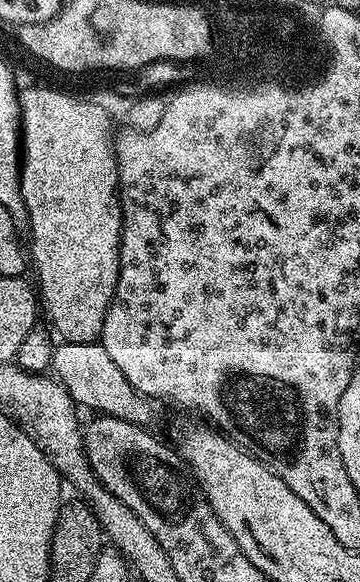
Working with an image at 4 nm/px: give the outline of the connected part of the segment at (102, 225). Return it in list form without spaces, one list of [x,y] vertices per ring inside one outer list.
[[[44,84],[36,89],[25,91],[19,98],[19,116],[21,119],[21,167],[20,190],[24,197],[25,207],[29,210],[29,219],[33,226],[33,242],[29,251],[30,261],[35,266],[35,274],[39,277],[37,283],[38,293],[41,295],[41,306],[51,317],[54,333],[60,334],[63,342],[95,342],[102,335],[105,316],[111,303],[117,297],[119,288],[119,252],[123,236],[123,219],[125,206],[121,201],[121,167],[116,164],[112,157],[112,137],[110,124],[112,115],[104,107],[97,104],[85,104],[75,102],[74,98],[63,97],[63,94],[50,92]]]

